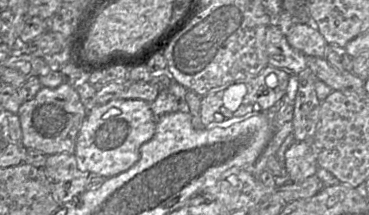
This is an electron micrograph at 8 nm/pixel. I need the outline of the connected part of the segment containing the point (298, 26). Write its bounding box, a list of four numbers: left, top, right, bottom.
[286,22,327,58]

